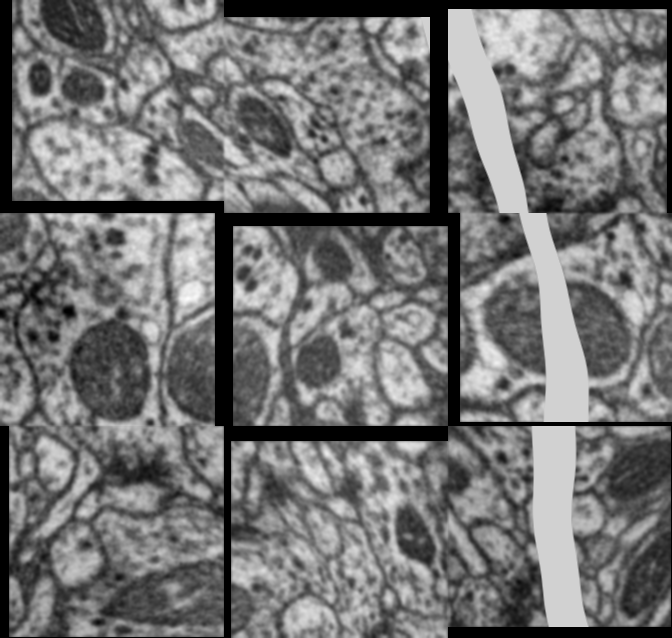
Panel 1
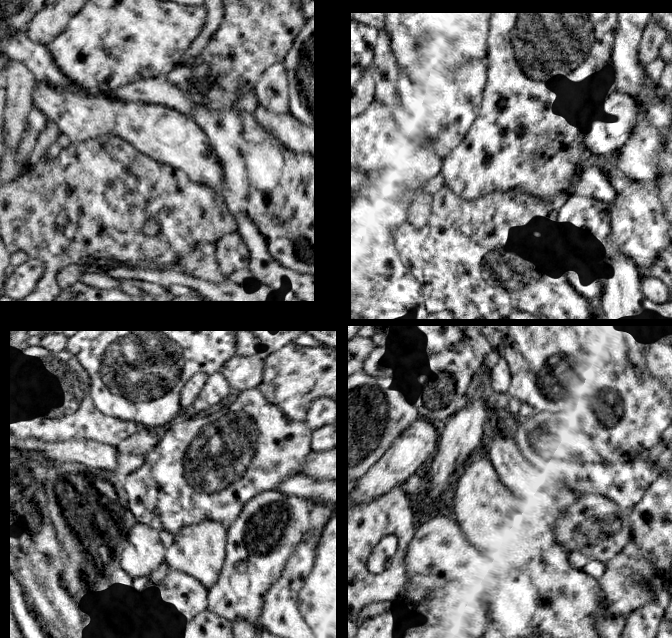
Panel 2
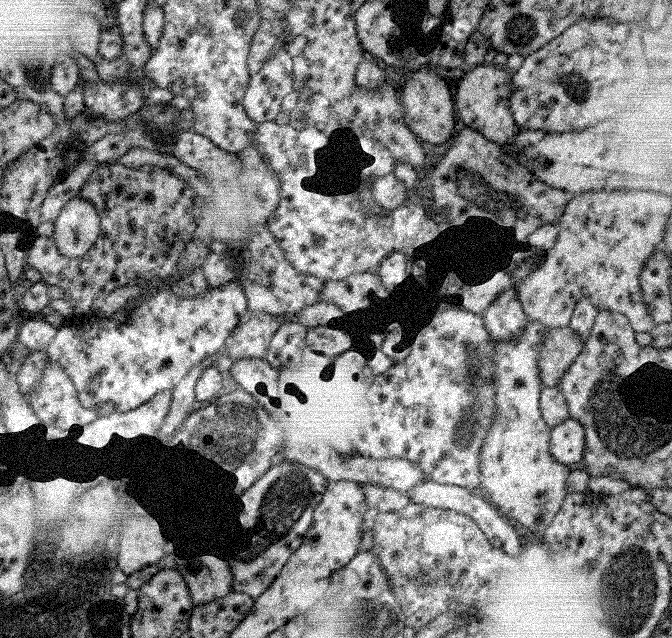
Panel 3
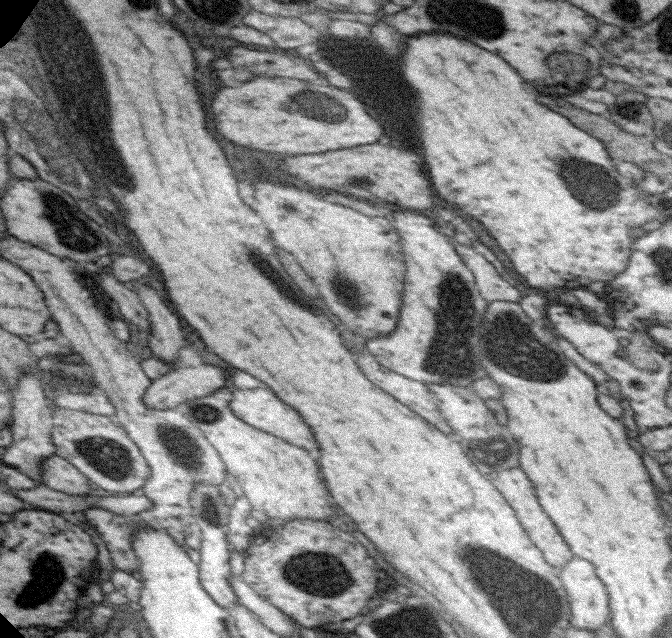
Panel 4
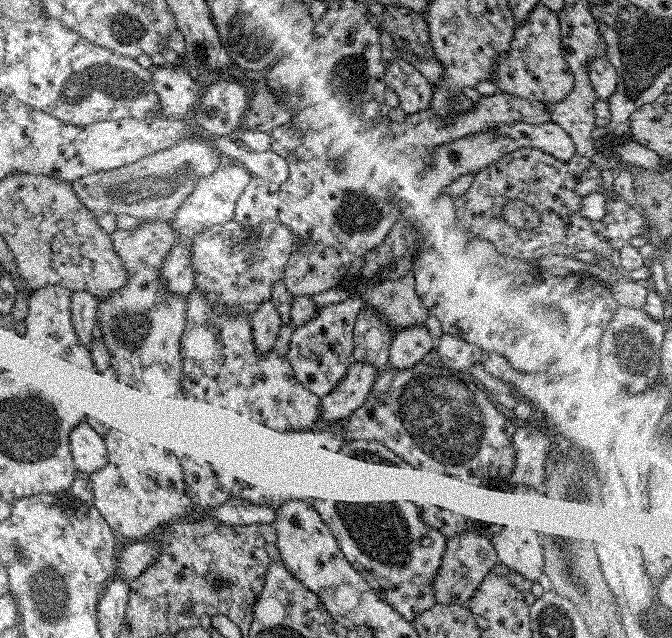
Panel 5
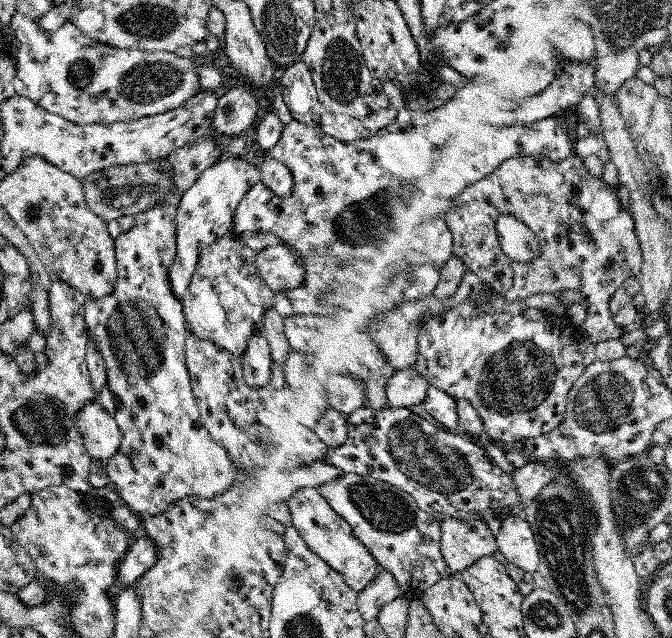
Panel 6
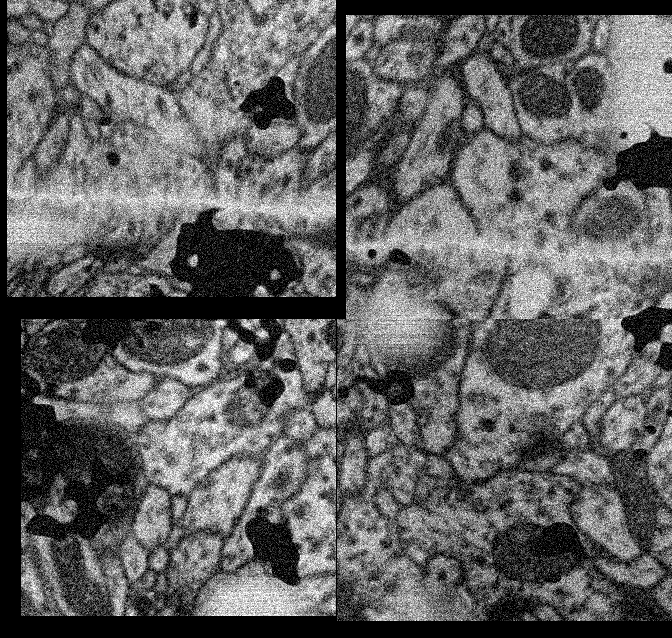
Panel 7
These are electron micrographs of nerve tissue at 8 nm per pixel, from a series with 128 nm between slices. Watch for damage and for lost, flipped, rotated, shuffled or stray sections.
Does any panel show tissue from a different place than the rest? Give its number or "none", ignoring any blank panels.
4

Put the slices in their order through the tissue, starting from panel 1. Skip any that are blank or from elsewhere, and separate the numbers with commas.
1, 7, 2, 6, 5, 3

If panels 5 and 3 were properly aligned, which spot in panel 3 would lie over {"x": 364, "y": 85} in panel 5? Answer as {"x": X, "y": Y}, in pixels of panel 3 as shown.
{"x": 309, "y": 92}

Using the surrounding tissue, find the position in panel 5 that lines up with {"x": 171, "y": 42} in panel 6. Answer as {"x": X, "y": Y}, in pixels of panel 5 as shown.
{"x": 136, "y": 51}

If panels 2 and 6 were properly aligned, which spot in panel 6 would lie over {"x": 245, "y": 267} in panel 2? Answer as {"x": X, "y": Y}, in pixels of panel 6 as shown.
{"x": 417, "y": 269}

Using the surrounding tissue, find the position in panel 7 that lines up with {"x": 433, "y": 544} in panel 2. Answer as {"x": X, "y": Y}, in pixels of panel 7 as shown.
{"x": 432, "y": 204}

